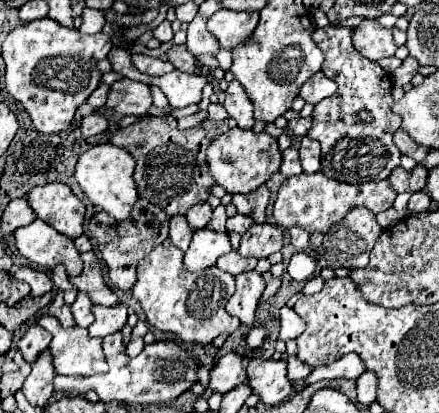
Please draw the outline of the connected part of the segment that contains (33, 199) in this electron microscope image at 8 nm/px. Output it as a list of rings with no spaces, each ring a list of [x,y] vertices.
[[[53,182],[37,186],[29,192],[27,200],[37,218],[45,220],[59,234],[65,234],[71,240],[83,234],[85,204],[73,194],[67,184]]]

